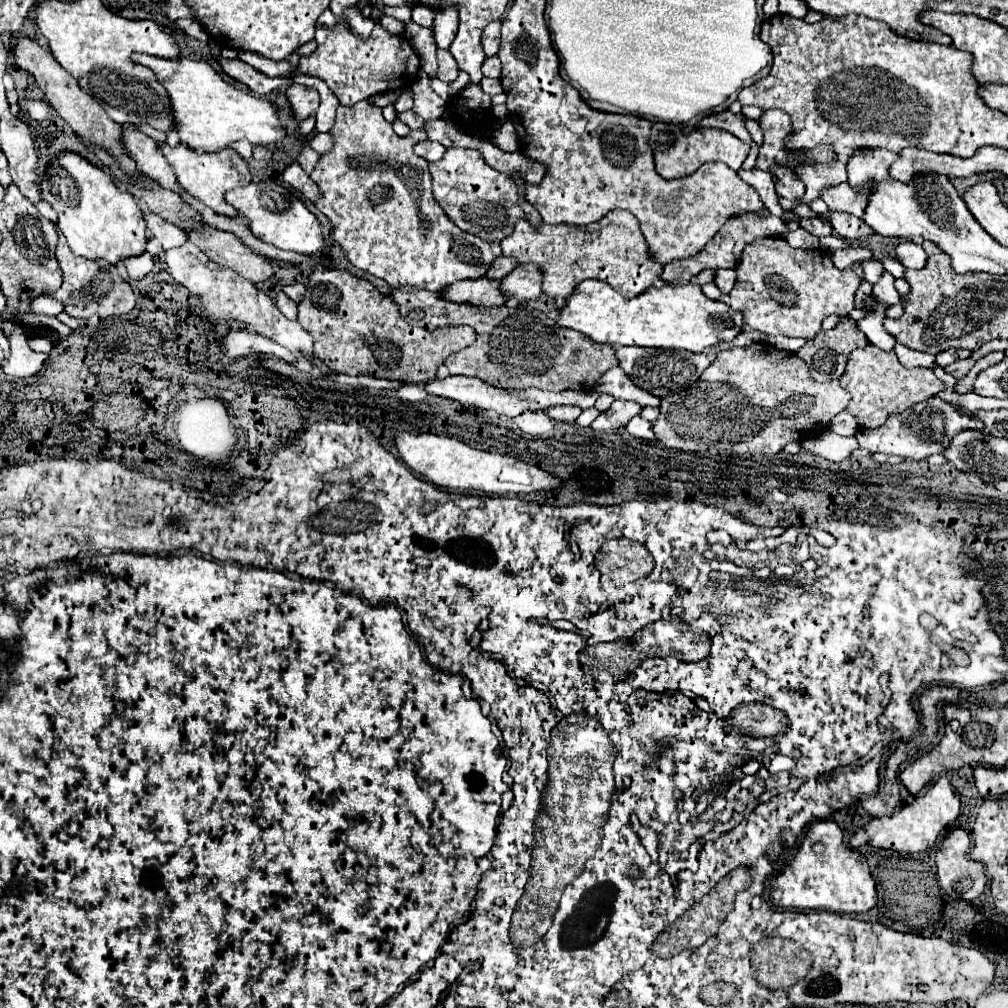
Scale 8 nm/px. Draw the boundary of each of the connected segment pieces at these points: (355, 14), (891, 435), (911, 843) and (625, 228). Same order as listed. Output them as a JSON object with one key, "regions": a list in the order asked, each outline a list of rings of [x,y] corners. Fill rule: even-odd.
{"regions":[[[[355,6],[343,10],[343,18],[349,22],[349,28],[351,28],[351,32],[353,32],[357,38],[369,36],[371,30],[373,30],[373,26],[375,26],[375,22],[369,20],[369,18],[365,18],[365,16],[361,14],[361,10],[355,8]]],[[[931,398],[925,402],[919,402],[917,406],[905,410],[903,414],[891,414],[887,418],[887,422],[879,428],[865,428],[865,430],[857,430],[857,442],[859,448],[875,454],[875,452],[883,452],[883,454],[895,454],[901,458],[911,458],[911,460],[921,460],[927,458],[931,454],[941,454],[947,446],[947,442],[965,428],[977,428],[983,430],[983,422],[961,414],[959,410],[955,410],[951,404],[947,404],[941,398]],[[943,448],[943,450],[941,450]],[[899,450],[899,454],[897,454]],[[905,450],[905,452],[903,452]]],[[[941,776],[931,788],[927,788],[923,794],[919,794],[911,804],[903,806],[899,812],[891,814],[889,818],[872,818],[864,825],[863,830],[860,828],[857,832],[855,831],[850,845],[857,848],[867,844],[873,848],[897,850],[897,852],[905,852],[905,854],[923,852],[923,850],[931,848],[935,844],[939,832],[959,816],[959,808],[961,808],[961,802],[959,802],[955,788],[951,786],[951,782],[945,776]]],[[[613,210],[603,222],[595,222],[585,230],[547,224],[535,228],[529,222],[519,222],[513,234],[501,242],[501,248],[503,254],[515,256],[519,264],[533,262],[543,266],[543,292],[553,298],[567,298],[567,294],[587,278],[603,280],[625,298],[633,298],[647,290],[659,278],[659,270],[663,268],[647,258],[647,242],[643,242],[639,222],[625,210]]]]}

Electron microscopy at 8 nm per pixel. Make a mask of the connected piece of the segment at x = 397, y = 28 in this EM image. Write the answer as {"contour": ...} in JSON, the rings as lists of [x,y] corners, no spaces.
{"contour":[[[383,15],[380,18],[380,24],[391,34],[401,35],[404,33],[404,24],[393,17]]]}

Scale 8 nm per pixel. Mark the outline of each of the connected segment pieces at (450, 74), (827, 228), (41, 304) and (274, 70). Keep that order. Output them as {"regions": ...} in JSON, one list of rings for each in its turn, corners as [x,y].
{"regions":[[[[437,50],[437,58],[439,58],[439,80],[443,82],[453,82],[457,76],[459,76],[459,68],[457,68],[457,62],[455,58],[451,56],[449,50]]],[[[799,218],[799,226],[805,228],[813,236],[829,236],[833,232],[829,222],[823,222],[819,218]]],[[[39,296],[33,298],[31,308],[35,314],[45,314],[45,316],[57,316],[63,312],[63,302],[59,302],[57,298],[47,298],[47,296]]],[[[239,50],[238,58],[272,78],[285,77],[287,74],[291,73],[292,69],[291,64],[287,60],[273,62],[255,52]]]]}

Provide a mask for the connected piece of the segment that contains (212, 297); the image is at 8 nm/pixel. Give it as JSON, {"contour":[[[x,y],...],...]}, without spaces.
{"contour":[[[189,240],[175,248],[165,252],[165,262],[167,270],[173,276],[173,280],[181,286],[185,286],[193,296],[201,300],[201,308],[207,314],[209,320],[221,320],[221,322],[237,322],[239,328],[261,334],[265,338],[271,338],[273,342],[289,348],[295,354],[303,354],[309,362],[315,360],[315,350],[313,350],[313,336],[297,322],[297,320],[287,320],[279,308],[275,306],[275,300],[267,296],[261,288],[257,288],[253,282],[245,280],[243,276],[235,274],[233,270],[227,270],[215,262],[211,262],[195,244]]]}

